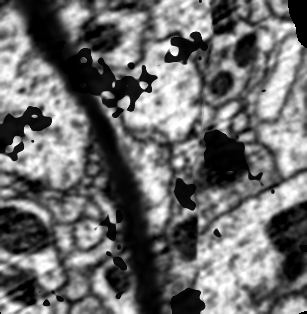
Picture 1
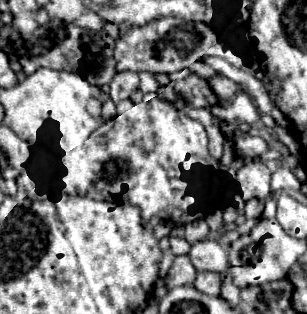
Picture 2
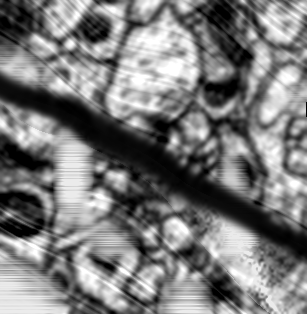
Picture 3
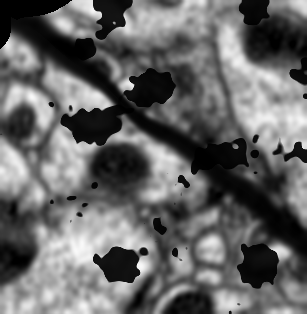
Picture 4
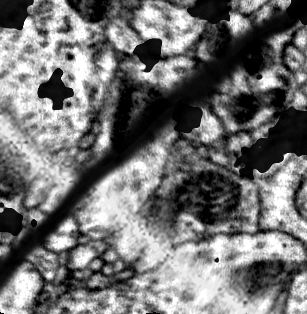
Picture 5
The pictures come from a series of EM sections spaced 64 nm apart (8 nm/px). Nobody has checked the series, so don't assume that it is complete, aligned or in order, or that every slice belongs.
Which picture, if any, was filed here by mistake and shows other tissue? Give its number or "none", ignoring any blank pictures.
none

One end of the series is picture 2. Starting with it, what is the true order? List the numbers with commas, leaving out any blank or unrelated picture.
2, 3, 4, 1, 5

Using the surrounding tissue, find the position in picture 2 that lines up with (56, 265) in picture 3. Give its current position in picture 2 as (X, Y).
(250, 295)

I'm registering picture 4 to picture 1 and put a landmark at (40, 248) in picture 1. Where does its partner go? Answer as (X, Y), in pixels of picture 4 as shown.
(213, 300)

